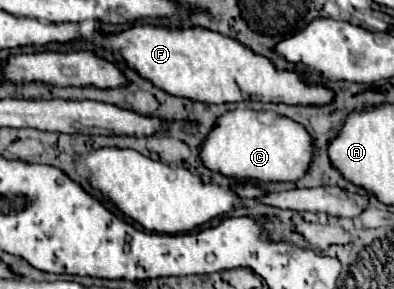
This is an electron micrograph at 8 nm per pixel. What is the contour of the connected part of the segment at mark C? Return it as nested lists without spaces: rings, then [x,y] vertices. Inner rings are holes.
[[[236,109],[236,111],[228,111],[226,115],[222,115],[218,119],[216,127],[206,137],[200,155],[202,155],[202,161],[204,161],[206,167],[210,167],[212,171],[220,171],[222,175],[232,177],[232,179],[296,181],[296,179],[304,177],[306,167],[308,167],[308,163],[312,159],[312,139],[306,133],[306,129],[302,125],[294,123],[292,119],[278,117],[278,121],[274,125],[262,125],[250,109]]]

